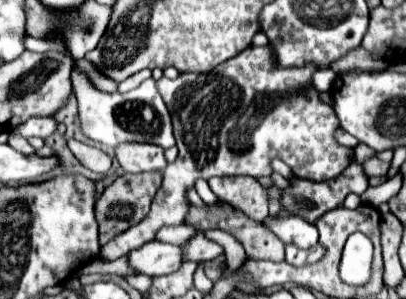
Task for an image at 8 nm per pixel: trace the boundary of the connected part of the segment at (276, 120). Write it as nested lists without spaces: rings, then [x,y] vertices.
[[[266,45],[248,47],[210,73],[180,73],[176,79],[162,77],[158,91],[172,115],[178,159],[164,169],[162,187],[152,201],[150,213],[104,245],[100,255],[118,259],[130,249],[140,249],[144,243],[154,241],[162,227],[184,225],[190,209],[186,193],[198,179],[222,175],[270,177],[270,163],[276,157],[290,165],[300,179],[328,181],[338,177],[352,163],[354,149],[334,139],[334,131],[340,125],[334,109],[320,99],[320,91],[312,85],[316,67],[282,69],[274,65],[274,53]]]

